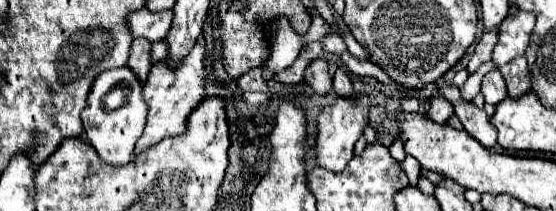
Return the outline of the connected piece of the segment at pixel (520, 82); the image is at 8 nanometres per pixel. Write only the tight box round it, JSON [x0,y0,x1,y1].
[499,55,531,97]

